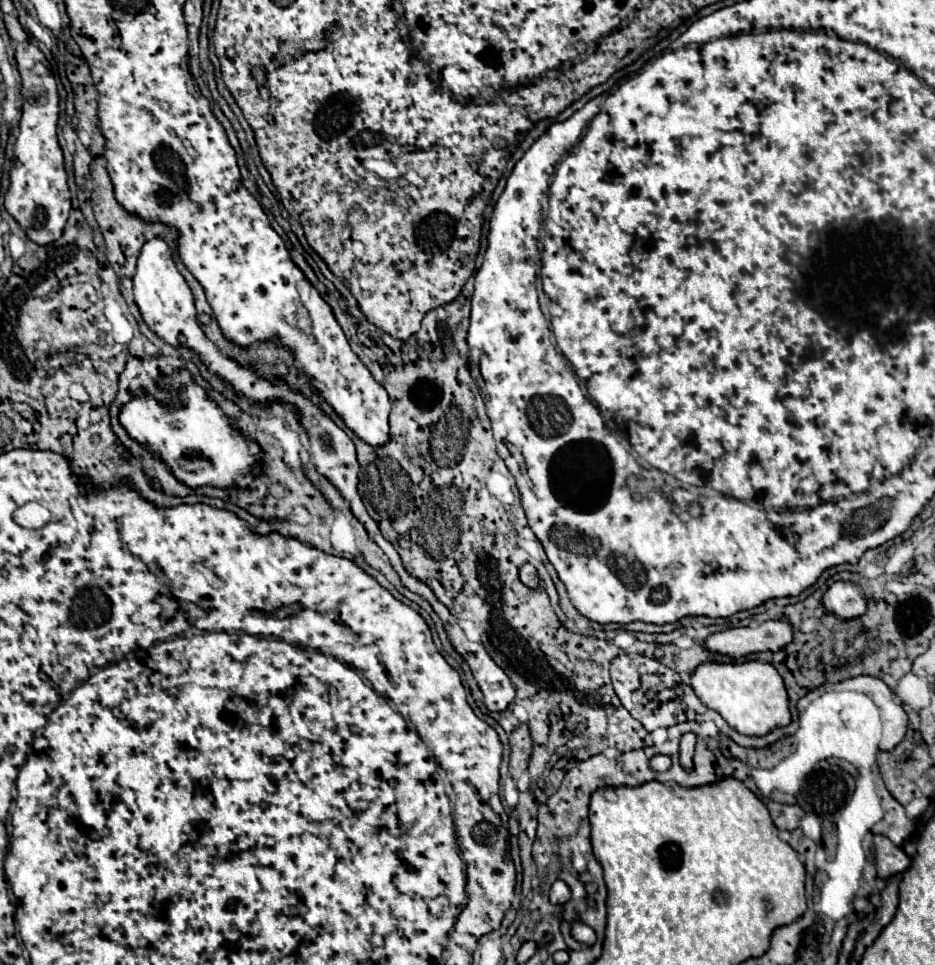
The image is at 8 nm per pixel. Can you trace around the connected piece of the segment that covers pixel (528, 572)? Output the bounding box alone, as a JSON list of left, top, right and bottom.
[519,565,539,589]

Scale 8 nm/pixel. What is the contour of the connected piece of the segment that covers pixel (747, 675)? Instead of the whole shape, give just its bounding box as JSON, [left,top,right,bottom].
[691,661,791,735]

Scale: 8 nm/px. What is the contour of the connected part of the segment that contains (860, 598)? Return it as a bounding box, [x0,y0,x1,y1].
[823,581,867,619]

